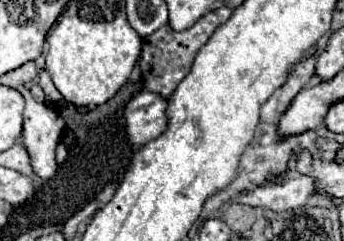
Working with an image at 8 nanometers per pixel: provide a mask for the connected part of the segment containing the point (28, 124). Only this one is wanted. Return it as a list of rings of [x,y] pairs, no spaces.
[[[21,86],[19,92],[25,98],[21,142],[23,142],[29,158],[31,158],[33,172],[41,180],[49,180],[57,170],[55,148],[57,148],[67,124],[57,110],[45,106],[45,104],[39,104],[31,96],[27,86]]]

